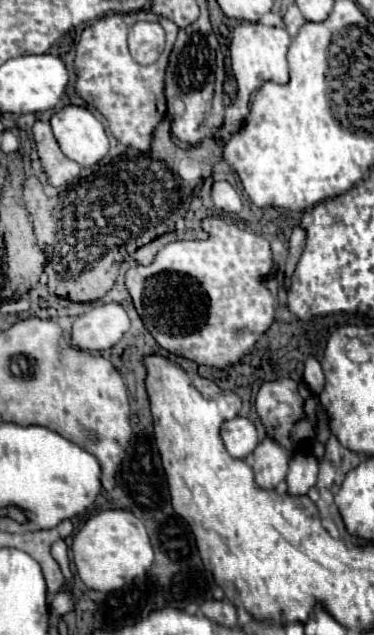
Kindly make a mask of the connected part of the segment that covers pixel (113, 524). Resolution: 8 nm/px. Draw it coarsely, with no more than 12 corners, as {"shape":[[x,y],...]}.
{"shape":[[129,511],[91,517],[73,539],[89,589],[145,575],[153,547]]}

